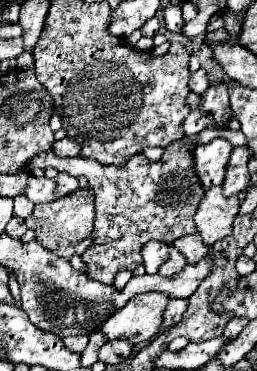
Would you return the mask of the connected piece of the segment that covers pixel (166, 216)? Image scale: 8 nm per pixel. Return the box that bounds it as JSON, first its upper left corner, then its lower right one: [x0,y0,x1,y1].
[29,136,205,284]

